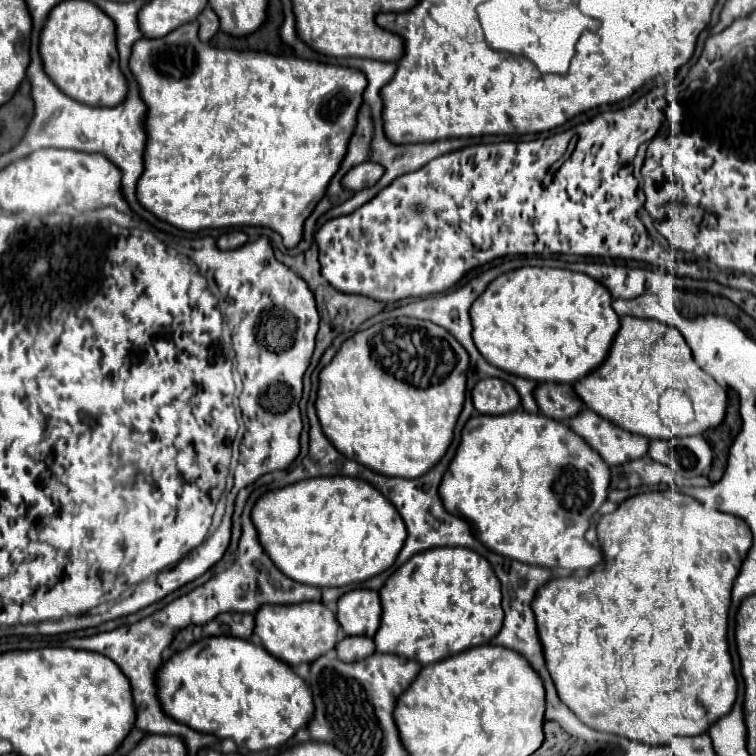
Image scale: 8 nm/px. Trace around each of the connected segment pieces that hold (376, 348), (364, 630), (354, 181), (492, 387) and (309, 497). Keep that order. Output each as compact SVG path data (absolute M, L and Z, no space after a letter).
M390 318L348 338L334 360L320 372L316 412L326 438L346 456L378 474L418 478L446 454L464 406L470 356L442 326L418 318Z
M350 590L338 598L338 622L348 636L374 636L380 616L380 596L374 590Z
M362 162L362 164L358 164L356 168L352 168L352 170L344 176L342 184L344 184L346 188L358 192L358 190L364 190L364 188L374 186L374 184L380 180L382 174L384 174L384 168L382 168L378 162Z
M482 378L472 390L472 402L480 414L508 414L520 406L520 396L500 378Z
M350 476L300 480L280 490L268 492L254 504L252 522L258 530L260 544L264 546L272 562L282 570L282 574L286 574L296 582L312 584L318 588L366 582L368 578L388 570L394 564L406 540L404 520L400 518L392 502L388 502L366 480L350 478Z

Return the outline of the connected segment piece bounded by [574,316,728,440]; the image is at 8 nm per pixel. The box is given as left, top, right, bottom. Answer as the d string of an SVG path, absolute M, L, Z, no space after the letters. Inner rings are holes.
M624 316L620 320L620 330L614 338L608 358L600 368L584 376L574 384L584 404L596 414L608 418L616 426L640 434L650 440L671 440L686 436L702 436L704 430L716 428L726 414L728 398L726 390L708 376L692 358L690 346L678 328L666 326L658 320ZM668 388L684 392L694 406L696 422L686 426L666 426L660 420L660 394Z

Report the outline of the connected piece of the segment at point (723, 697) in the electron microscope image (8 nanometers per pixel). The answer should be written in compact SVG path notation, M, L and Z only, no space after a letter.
M668 488L668 490L644 492L634 498L628 498L626 502L620 504L616 512L602 516L598 522L598 540L602 542L602 550L604 550L602 570L596 570L584 578L578 578L578 576L552 578L548 586L540 588L540 594L536 594L536 602L532 602L540 642L546 654L544 658L548 662L548 670L552 674L552 680L556 684L560 698L564 698L564 704L568 704L568 708L594 730L610 732L610 734L652 744L652 746L668 744L672 736L698 736L708 732L708 728L716 720L720 720L732 710L736 702L736 692L738 692L738 682L734 676L726 634L728 634L728 610L732 602L732 586L752 546L752 532L748 524L738 516L724 514L716 508L706 508L698 500Z

